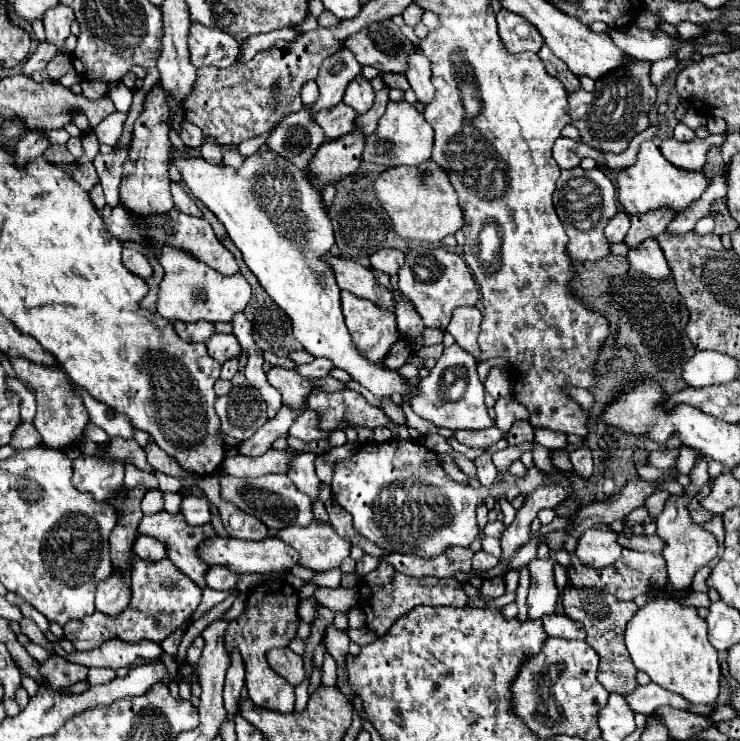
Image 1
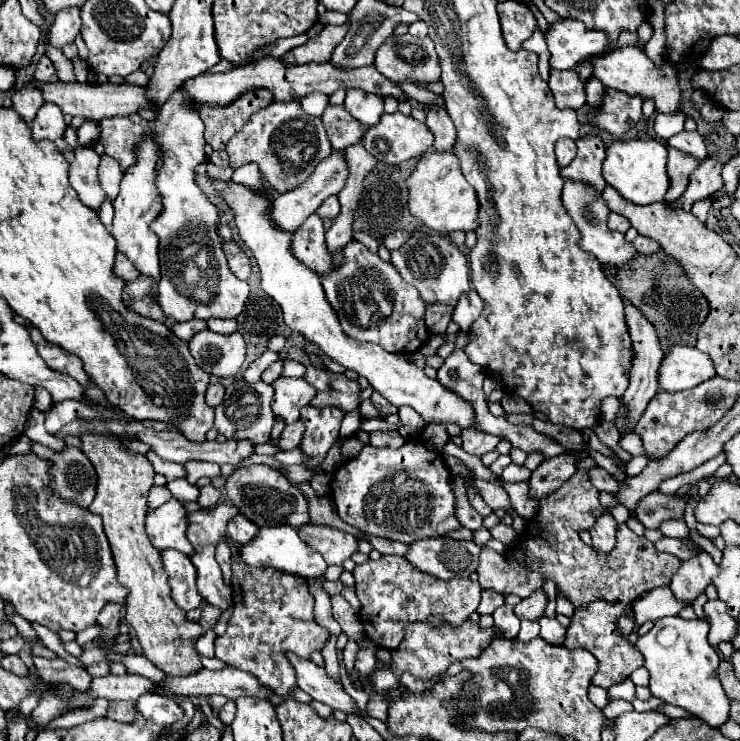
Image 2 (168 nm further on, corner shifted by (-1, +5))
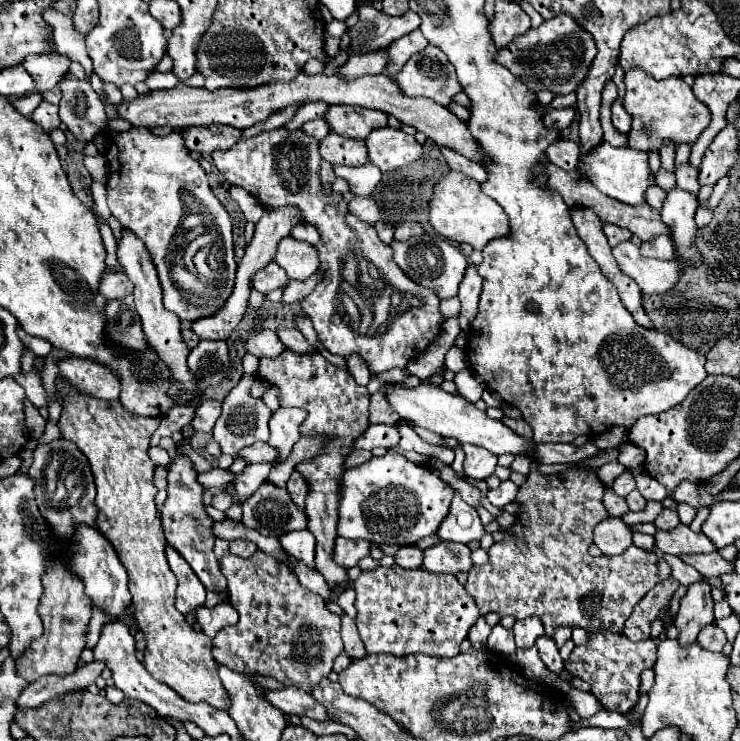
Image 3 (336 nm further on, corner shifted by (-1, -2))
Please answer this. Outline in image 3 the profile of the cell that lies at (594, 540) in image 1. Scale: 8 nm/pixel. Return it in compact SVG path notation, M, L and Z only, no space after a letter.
M606 518L594 528L594 544L604 556L616 556L632 544L632 530L620 518Z

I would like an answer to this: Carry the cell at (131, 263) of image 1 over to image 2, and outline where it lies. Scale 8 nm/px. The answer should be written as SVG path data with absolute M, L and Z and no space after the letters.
M116 253L116 265L114 265L114 271L116 271L116 275L124 277L126 281L136 281L136 279L140 277L138 269L134 267L134 263L130 263L130 259L128 259L126 255L122 255L122 253Z

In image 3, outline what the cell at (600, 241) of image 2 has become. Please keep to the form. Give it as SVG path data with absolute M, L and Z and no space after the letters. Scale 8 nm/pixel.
M622 242L618 248L612 248L612 254L618 262L618 268L630 276L642 290L642 294L670 294L674 290L674 286L680 280L682 274L682 266L676 260L656 260L656 258L644 258L638 250L638 246L634 246L632 242Z

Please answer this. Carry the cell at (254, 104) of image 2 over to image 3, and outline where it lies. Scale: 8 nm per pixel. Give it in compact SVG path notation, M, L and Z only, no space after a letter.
M190 126L180 130L186 148L202 156L214 150L228 150L240 138L240 132L242 130L234 130L232 126Z

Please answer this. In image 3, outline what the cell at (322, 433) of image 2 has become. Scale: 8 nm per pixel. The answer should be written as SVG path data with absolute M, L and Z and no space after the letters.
M292 472L290 480L288 480L288 492L290 492L290 498L292 502L304 510L304 500L306 500L306 494L308 494L308 482L298 474L298 472Z

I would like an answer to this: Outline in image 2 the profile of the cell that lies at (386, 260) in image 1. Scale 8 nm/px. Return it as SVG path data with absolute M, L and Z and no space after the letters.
M394 231L384 239L384 245L386 245L388 251L394 251L394 249L400 249L406 243L408 237L410 237L408 231Z

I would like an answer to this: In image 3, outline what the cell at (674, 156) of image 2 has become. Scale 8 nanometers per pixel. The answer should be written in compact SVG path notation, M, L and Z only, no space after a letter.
M678 188L668 192L660 218L670 230L676 254L692 268L702 264L702 254L694 246L698 234L694 214L696 214L696 198L692 194L686 194L684 190Z

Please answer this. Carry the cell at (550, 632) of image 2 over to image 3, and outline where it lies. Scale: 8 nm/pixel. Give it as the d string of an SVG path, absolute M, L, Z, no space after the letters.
M540 636L538 642L536 642L536 648L538 648L538 654L540 654L540 660L544 662L544 666L554 672L554 674L560 674L564 670L564 662L558 654L558 648L556 648L556 642L552 638L546 638L546 636Z

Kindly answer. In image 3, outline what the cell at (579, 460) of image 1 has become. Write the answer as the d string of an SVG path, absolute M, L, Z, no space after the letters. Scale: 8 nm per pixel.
M606 488L606 494L604 494L604 506L606 506L608 514L610 514L610 516L616 516L616 518L620 518L620 516L624 516L626 512L630 512L626 500L624 500L622 496L616 496L610 488Z

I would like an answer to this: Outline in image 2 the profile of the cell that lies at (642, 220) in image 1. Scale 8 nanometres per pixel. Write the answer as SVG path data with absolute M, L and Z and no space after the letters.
M714 157L704 159L698 169L690 175L690 185L686 187L686 191L682 193L680 199L676 199L674 203L668 203L670 209L682 209L682 211L690 211L692 205L696 201L702 201L706 197L710 197L712 193L716 193L722 187L722 177L720 177L720 163Z

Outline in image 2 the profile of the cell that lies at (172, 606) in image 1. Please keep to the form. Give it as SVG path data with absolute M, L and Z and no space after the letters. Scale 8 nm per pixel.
M166 549L162 551L162 567L168 573L168 583L172 589L172 601L182 611L192 611L200 607L202 597L196 589L196 571L188 555L182 555L180 551Z

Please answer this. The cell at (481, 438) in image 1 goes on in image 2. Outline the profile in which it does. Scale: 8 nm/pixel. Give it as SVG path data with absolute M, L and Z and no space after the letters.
M474 427L462 429L460 439L462 439L462 449L472 453L472 455L478 455L478 457L484 455L486 451L492 451L498 445L498 441L500 441L500 437L484 433L484 431L478 431Z

